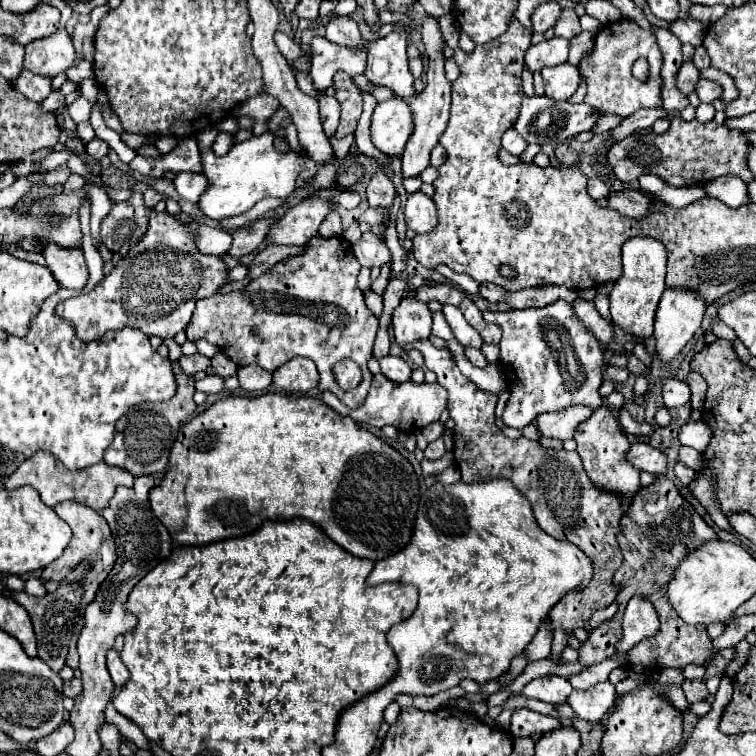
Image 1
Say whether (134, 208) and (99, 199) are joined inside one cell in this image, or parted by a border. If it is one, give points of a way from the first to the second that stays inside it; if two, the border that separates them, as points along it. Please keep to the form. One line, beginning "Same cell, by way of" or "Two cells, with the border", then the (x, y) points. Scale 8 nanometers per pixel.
Two cells, with the border (100, 242), (99, 235), (101, 232), (101, 223), (102, 220), (104, 220), (104, 218), (109, 214), (109, 211), (112, 209), (113, 203)

